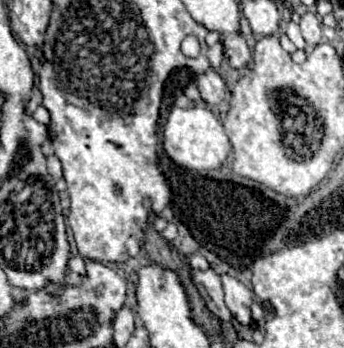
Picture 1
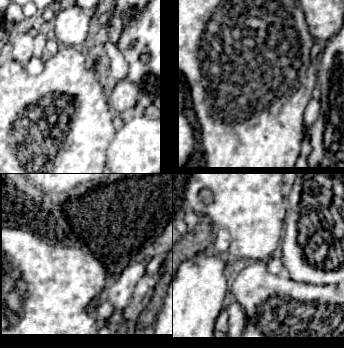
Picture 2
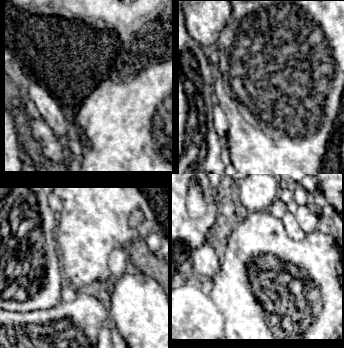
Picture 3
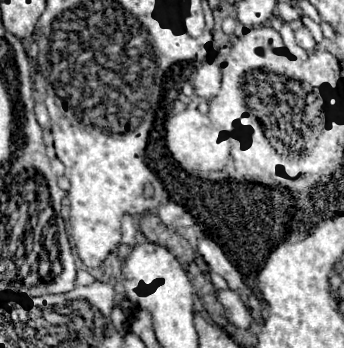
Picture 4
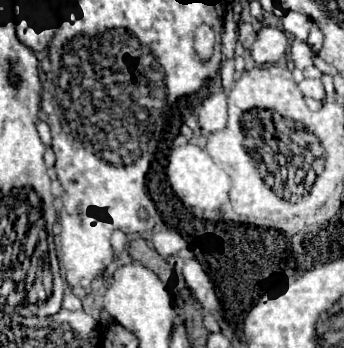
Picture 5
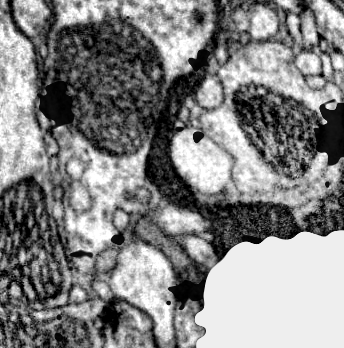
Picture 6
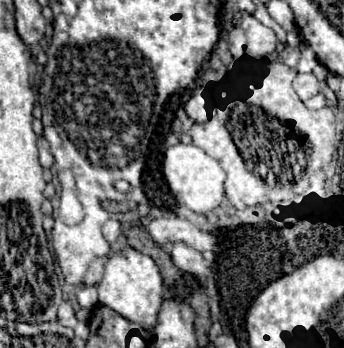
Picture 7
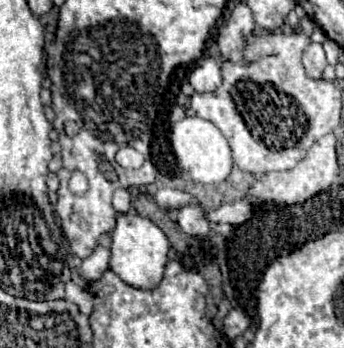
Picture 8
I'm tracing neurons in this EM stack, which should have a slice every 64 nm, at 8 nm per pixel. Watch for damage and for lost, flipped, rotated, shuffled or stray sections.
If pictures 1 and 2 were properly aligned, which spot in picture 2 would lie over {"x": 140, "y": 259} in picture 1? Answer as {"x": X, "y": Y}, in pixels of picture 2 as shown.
{"x": 217, "y": 255}

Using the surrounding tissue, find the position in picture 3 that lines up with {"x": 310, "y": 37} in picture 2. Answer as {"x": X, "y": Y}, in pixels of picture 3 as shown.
{"x": 218, "y": 45}

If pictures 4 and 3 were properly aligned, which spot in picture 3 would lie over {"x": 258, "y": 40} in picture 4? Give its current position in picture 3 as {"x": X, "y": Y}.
{"x": 260, "y": 222}

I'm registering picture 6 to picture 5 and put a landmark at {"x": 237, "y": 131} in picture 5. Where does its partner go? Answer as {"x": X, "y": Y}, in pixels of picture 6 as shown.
{"x": 235, "y": 109}

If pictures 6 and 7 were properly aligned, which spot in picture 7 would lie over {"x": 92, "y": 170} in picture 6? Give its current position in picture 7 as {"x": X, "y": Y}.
{"x": 84, "y": 181}

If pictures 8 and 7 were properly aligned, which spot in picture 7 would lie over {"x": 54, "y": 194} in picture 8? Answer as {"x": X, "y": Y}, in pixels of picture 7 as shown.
{"x": 47, "y": 222}

